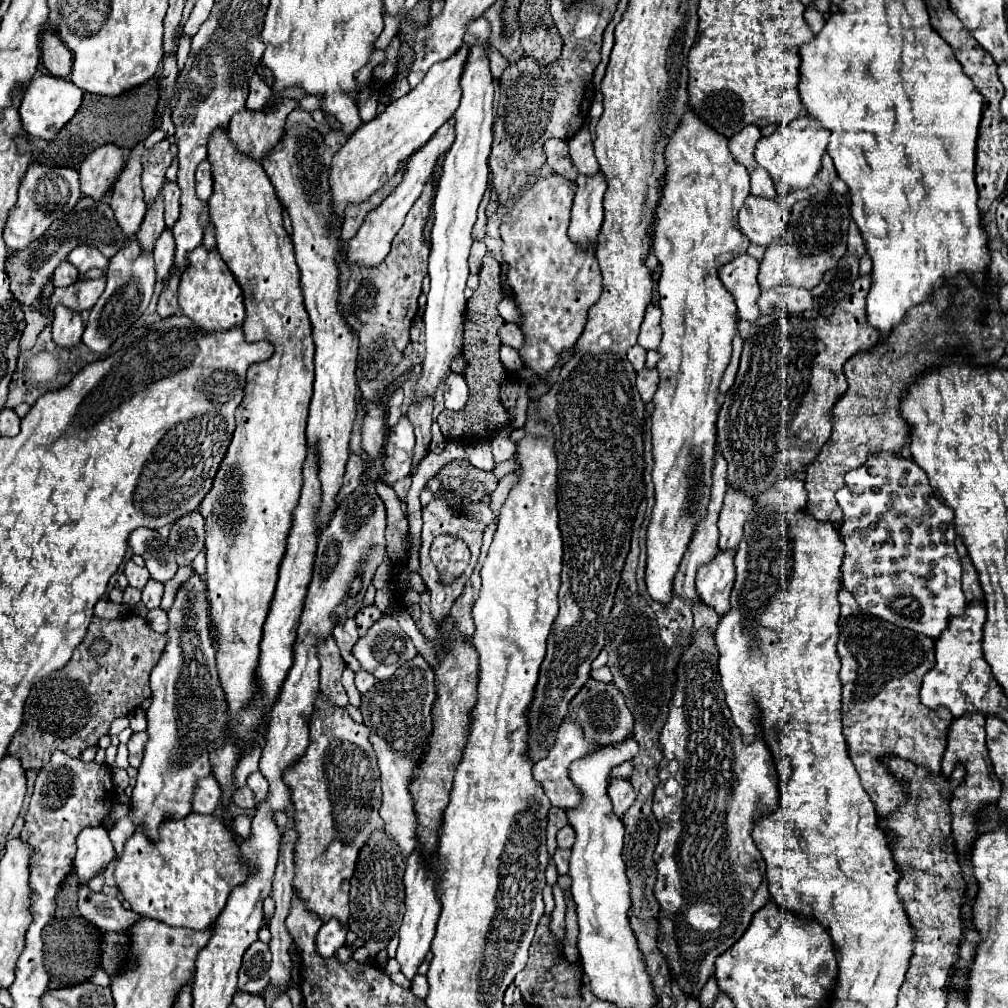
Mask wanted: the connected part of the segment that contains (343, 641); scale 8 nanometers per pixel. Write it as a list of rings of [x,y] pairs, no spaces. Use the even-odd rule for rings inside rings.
[[[348,619],[344,625],[334,627],[332,635],[334,635],[334,639],[336,639],[338,647],[340,647],[340,653],[342,653],[346,665],[354,672],[361,670],[361,664],[352,654],[352,647],[354,647],[354,643],[358,641],[358,633],[356,633],[356,619]]]

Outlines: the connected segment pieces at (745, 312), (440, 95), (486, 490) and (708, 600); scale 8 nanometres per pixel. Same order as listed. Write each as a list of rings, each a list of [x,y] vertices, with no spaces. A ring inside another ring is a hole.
[[[744,253],[736,257],[736,261],[730,261],[728,265],[724,265],[724,269],[720,269],[718,273],[724,287],[734,297],[740,319],[754,325],[760,319],[760,309],[756,305],[760,297],[760,285],[756,279],[758,261]]]
[[[462,45],[450,59],[430,67],[426,77],[404,97],[390,103],[384,113],[364,123],[332,157],[330,169],[330,193],[332,209],[338,217],[344,217],[346,207],[352,203],[364,203],[380,187],[384,187],[392,175],[396,175],[402,161],[416,153],[458,109],[460,103],[460,75],[468,57],[468,47]]]
[[[456,459],[444,465],[438,473],[440,493],[452,493],[460,497],[462,503],[480,501],[484,495],[492,495],[498,479],[494,471],[480,471],[466,459]]]
[[[720,551],[712,563],[698,569],[696,591],[702,603],[712,607],[718,617],[728,611],[734,579],[734,551]]]

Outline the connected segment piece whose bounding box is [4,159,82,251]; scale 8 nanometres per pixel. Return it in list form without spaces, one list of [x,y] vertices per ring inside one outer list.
[[[36,159],[30,161],[18,189],[18,203],[10,209],[6,229],[4,229],[4,241],[8,249],[24,249],[30,245],[40,233],[44,233],[56,219],[62,219],[66,213],[72,211],[76,201],[82,197],[80,193],[80,175],[74,169],[68,167],[56,167],[46,169],[36,163]]]

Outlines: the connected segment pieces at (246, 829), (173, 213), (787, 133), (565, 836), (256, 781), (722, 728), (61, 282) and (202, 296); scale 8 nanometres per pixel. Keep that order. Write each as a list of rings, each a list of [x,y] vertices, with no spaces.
[[[238,815],[234,823],[236,823],[234,829],[236,829],[236,833],[238,833],[242,839],[250,837],[250,823],[252,823],[252,817],[250,817],[250,815]]]
[[[166,181],[160,191],[162,191],[162,197],[164,197],[164,207],[166,207],[166,215],[164,215],[166,225],[168,225],[168,229],[172,229],[172,225],[180,217],[180,189],[178,189],[178,183]]]
[[[802,117],[802,119],[796,119],[792,123],[780,125],[772,135],[762,137],[756,143],[754,157],[756,157],[756,163],[760,167],[764,167],[772,175],[774,181],[788,183],[792,191],[804,191],[810,187],[812,179],[820,171],[820,159],[826,151],[828,137],[830,137],[828,129],[810,121],[808,117]]]
[[[566,825],[566,827],[562,827],[560,831],[558,831],[558,847],[560,849],[570,849],[574,843],[576,843],[576,839],[574,839],[574,829],[570,827],[570,825]]]
[[[254,771],[248,775],[248,783],[246,783],[254,793],[256,793],[256,803],[260,803],[260,799],[266,799],[266,791],[268,791],[268,781],[264,779],[264,775],[260,771]]]
[[[706,629],[698,631],[692,635],[692,645],[682,653],[682,659],[680,659],[680,665],[678,665],[678,681],[674,685],[674,697],[670,701],[670,713],[668,713],[668,721],[660,733],[660,747],[664,751],[664,759],[660,761],[660,767],[658,769],[664,769],[666,771],[666,763],[670,759],[678,759],[680,763],[680,769],[678,773],[674,775],[666,775],[666,777],[674,777],[678,783],[680,783],[680,789],[676,795],[668,797],[664,793],[664,779],[660,781],[660,785],[656,787],[654,791],[654,815],[658,821],[666,821],[666,823],[660,823],[660,835],[658,835],[658,845],[656,845],[656,851],[654,851],[654,861],[656,861],[656,899],[660,901],[662,905],[662,913],[660,913],[660,949],[662,953],[668,957],[668,965],[670,965],[670,971],[678,977],[678,983],[682,987],[682,991],[686,995],[694,995],[698,997],[698,993],[702,991],[704,983],[708,981],[708,977],[712,975],[712,969],[714,969],[714,961],[720,953],[724,953],[726,949],[730,949],[738,937],[748,929],[754,913],[758,909],[762,909],[768,901],[770,901],[770,893],[768,893],[768,881],[766,881],[766,867],[764,867],[764,859],[756,847],[756,843],[752,841],[752,835],[750,835],[750,829],[748,829],[748,815],[752,815],[752,803],[758,801],[758,787],[776,787],[778,781],[776,781],[776,769],[774,769],[774,761],[772,761],[772,755],[768,751],[768,747],[764,745],[762,739],[750,743],[750,745],[744,745],[742,743],[742,733],[740,729],[736,727],[736,723],[732,721],[732,715],[730,715],[730,709],[724,701],[724,691],[720,689],[720,673],[718,673],[718,647],[714,643],[714,637],[706,633]]]
[[[62,261],[56,269],[54,269],[54,275],[52,275],[52,281],[56,287],[66,287],[66,285],[72,285],[74,281],[78,279],[78,269],[68,263],[68,261]]]
[[[200,245],[192,253],[188,253],[188,261],[190,267],[182,275],[178,287],[178,303],[182,313],[192,319],[204,333],[222,333],[240,327],[246,317],[244,297],[236,277],[232,275],[224,259],[216,251],[208,251]]]

